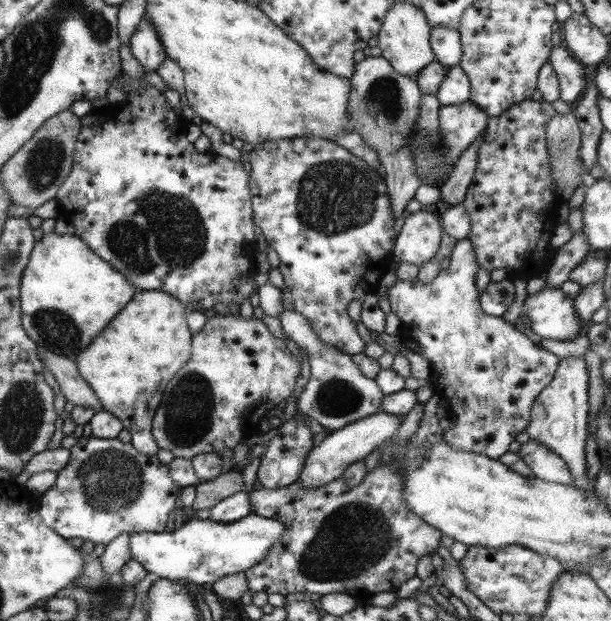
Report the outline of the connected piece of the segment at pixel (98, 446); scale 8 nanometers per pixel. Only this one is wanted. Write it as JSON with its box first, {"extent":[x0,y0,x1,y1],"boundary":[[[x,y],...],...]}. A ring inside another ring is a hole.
{"extent":[37,435,181,545],"boundary":[[[91,435],[79,436],[68,450],[67,463],[56,472],[53,485],[39,499],[37,511],[43,526],[66,540],[78,537],[94,545],[105,545],[122,533],[165,531],[167,517],[177,503],[181,487],[168,478],[167,466],[161,464],[156,455],[141,455],[129,442],[123,443],[117,438],[99,439]]]}

